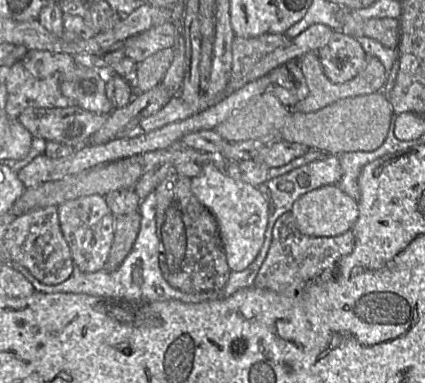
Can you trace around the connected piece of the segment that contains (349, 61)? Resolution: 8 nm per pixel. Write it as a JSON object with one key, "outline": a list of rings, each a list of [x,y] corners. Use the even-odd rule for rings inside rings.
{"outline":[[[333,31],[328,44],[318,52],[325,75],[333,83],[344,83],[366,66],[367,54],[359,41],[341,31]]]}

